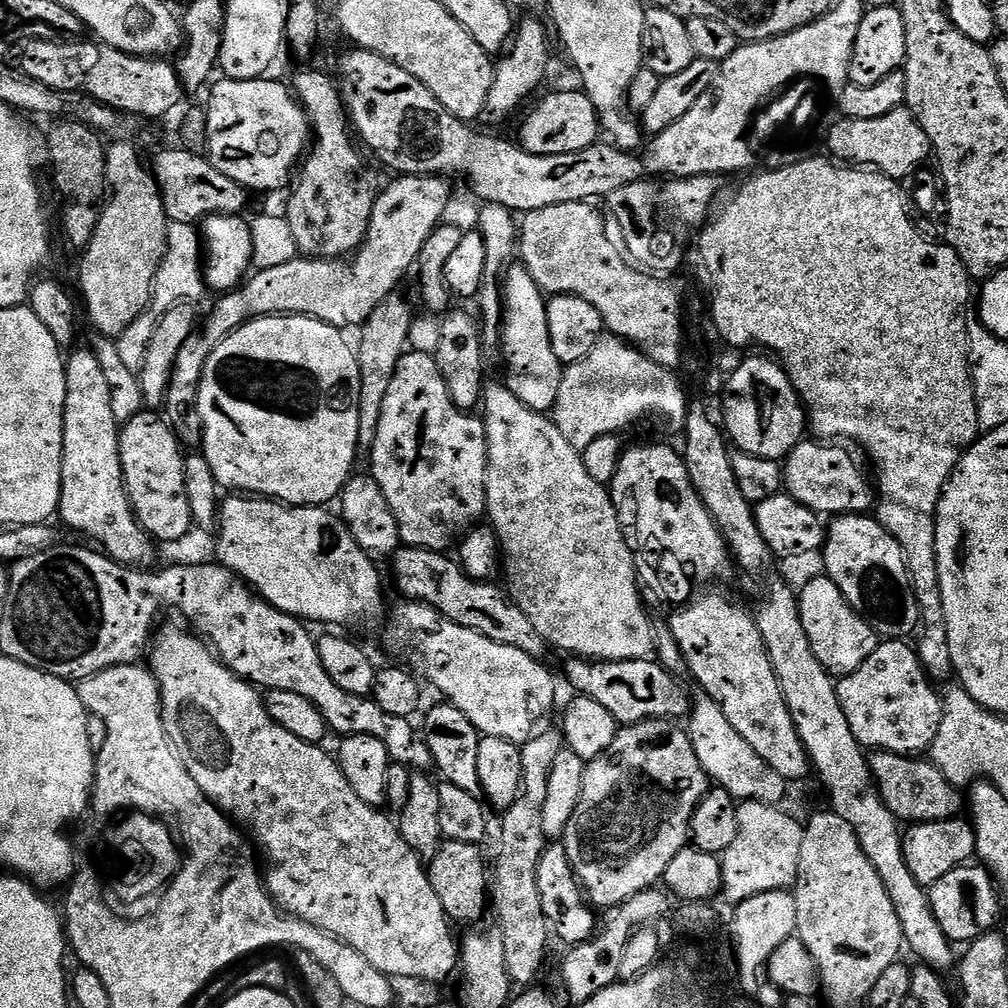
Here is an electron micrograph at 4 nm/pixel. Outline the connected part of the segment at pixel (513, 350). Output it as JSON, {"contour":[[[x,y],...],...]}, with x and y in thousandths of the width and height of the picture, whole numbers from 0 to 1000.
{"contour":[[[512,260],[499,273],[498,293],[499,325],[496,328],[495,348],[500,349],[500,361],[504,364],[504,385],[512,392],[514,399],[526,403],[531,409],[547,410],[552,404],[560,365],[550,351],[550,343],[546,343],[541,291],[530,280],[530,276],[526,276],[519,261]]]}

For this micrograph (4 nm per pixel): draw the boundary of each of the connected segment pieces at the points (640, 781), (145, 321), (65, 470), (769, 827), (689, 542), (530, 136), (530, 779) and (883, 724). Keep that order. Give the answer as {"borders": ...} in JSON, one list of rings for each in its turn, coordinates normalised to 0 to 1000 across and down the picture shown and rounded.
{"borders":[[[[638,714],[632,718],[616,721],[611,727],[609,736],[603,743],[593,752],[582,755],[579,763],[575,798],[572,800],[571,807],[567,810],[566,815],[564,815],[560,823],[558,840],[572,874],[574,874],[578,884],[581,886],[582,892],[592,902],[602,903],[611,900],[612,897],[620,897],[629,887],[640,885],[642,881],[654,878],[660,872],[662,860],[669,854],[670,849],[678,841],[684,840],[687,813],[690,807],[690,802],[693,801],[704,785],[704,773],[697,764],[696,756],[692,754],[692,748],[689,747],[684,727],[678,721],[675,723],[675,720],[674,717],[665,714]]],[[[168,221],[167,246],[163,250],[163,259],[155,273],[151,285],[151,300],[148,306],[138,313],[132,321],[115,337],[118,353],[126,366],[138,370],[140,360],[146,351],[146,343],[150,337],[151,328],[154,327],[159,313],[169,309],[175,302],[198,300],[204,291],[203,267],[200,265],[200,234],[194,222]]],[[[86,343],[76,344],[66,354],[65,403],[63,404],[63,445],[62,446],[62,486],[59,515],[96,536],[104,552],[124,562],[147,562],[155,552],[156,541],[136,518],[123,484],[119,453],[120,422],[113,415],[109,382],[97,355]]],[[[741,795],[732,801],[732,831],[716,846],[716,889],[726,899],[768,883],[789,882],[799,818],[774,800]]],[[[639,440],[636,444],[625,443],[618,449],[615,458],[612,462],[612,468],[606,476],[606,488],[608,500],[611,501],[611,507],[615,509],[615,522],[619,525],[624,533],[631,532],[631,540],[629,536],[629,551],[631,553],[631,565],[634,574],[637,576],[638,582],[643,583],[651,591],[656,591],[659,595],[664,595],[665,598],[675,601],[680,598],[679,590],[687,583],[687,570],[690,570],[694,575],[706,575],[709,571],[714,571],[722,563],[722,556],[724,560],[724,543],[721,536],[718,535],[717,529],[710,521],[706,511],[700,506],[700,502],[694,497],[694,491],[690,488],[690,483],[687,481],[687,475],[683,469],[683,464],[679,461],[678,451],[674,447],[671,448],[663,440]]],[[[577,89],[571,91],[548,91],[541,99],[531,100],[532,108],[516,123],[514,142],[526,153],[565,153],[569,149],[581,149],[592,142],[596,134],[595,115],[589,101]]],[[[545,720],[516,742],[519,781],[516,782],[515,793],[499,807],[500,814],[496,817],[496,859],[490,863],[490,889],[492,885],[496,895],[496,911],[500,915],[498,928],[504,964],[514,978],[531,977],[532,967],[539,962],[540,951],[544,948],[546,910],[540,906],[538,887],[534,881],[534,861],[542,840],[538,812],[546,784],[546,764],[550,764],[550,755],[561,742],[560,727],[552,720]]],[[[878,634],[870,638],[867,649],[851,661],[842,671],[832,672],[829,680],[831,696],[835,696],[835,704],[839,704],[839,716],[843,716],[843,724],[847,724],[847,732],[859,744],[874,746],[892,746],[894,748],[917,748],[924,743],[927,732],[931,728],[933,718],[937,714],[937,696],[934,688],[928,687],[926,676],[917,666],[910,644],[896,635]]]]}

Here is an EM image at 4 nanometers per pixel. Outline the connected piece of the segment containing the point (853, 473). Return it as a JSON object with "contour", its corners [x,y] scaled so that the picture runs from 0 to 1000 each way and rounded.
{"contour":[[[805,436],[795,437],[777,457],[778,484],[781,491],[787,492],[789,496],[796,498],[796,502],[809,508],[825,508],[826,513],[864,509],[867,504],[867,484],[862,473],[861,476],[857,473],[852,458],[837,444],[825,444],[829,442]]]}

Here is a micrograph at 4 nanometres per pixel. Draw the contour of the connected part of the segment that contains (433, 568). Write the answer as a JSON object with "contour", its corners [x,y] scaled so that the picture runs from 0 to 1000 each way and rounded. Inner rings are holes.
{"contour":[[[398,542],[393,545],[387,556],[389,571],[393,574],[394,583],[405,595],[415,595],[425,599],[431,605],[438,607],[443,615],[449,615],[454,621],[462,621],[490,637],[498,637],[498,641],[510,641],[522,649],[540,653],[540,650],[546,647],[546,641],[540,636],[538,629],[534,629],[530,617],[526,617],[526,613],[522,613],[518,604],[509,597],[507,590],[499,582],[491,583],[491,578],[471,575],[449,553],[448,556],[440,548],[428,548],[422,544]]]}

